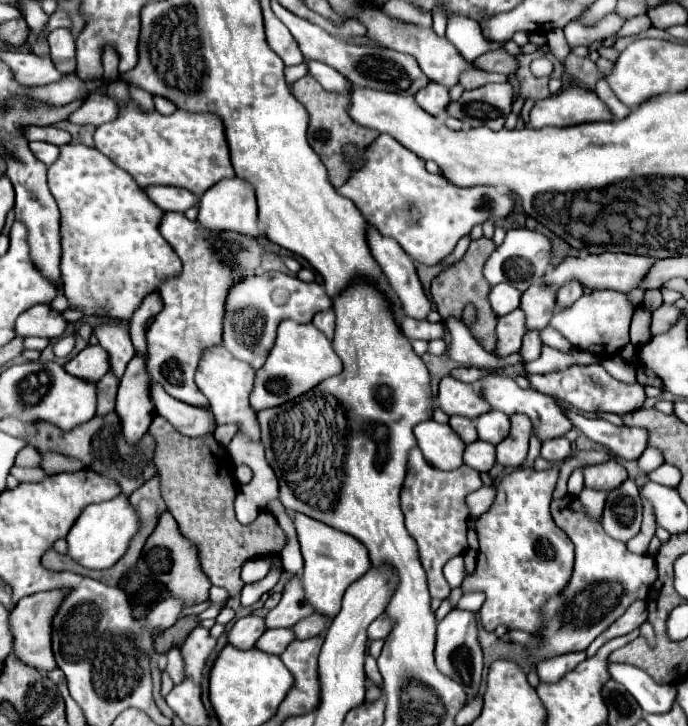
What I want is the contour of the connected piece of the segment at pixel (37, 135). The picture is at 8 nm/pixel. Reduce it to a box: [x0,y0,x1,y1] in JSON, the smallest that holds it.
[24,126,71,146]

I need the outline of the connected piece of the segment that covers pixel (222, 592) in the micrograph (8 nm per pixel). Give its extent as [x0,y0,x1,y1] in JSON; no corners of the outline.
[199,586,229,620]

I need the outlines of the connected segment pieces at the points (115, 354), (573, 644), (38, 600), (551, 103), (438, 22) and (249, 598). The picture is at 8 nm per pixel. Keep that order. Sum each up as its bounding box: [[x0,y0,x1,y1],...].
[[95,320,135,378],[527,494,657,664],[11,590,65,670],[529,88,611,128],[433,6,447,36],[241,568,281,606]]

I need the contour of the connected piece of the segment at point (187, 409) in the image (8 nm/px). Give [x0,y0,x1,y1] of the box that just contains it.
[151,384,217,438]

